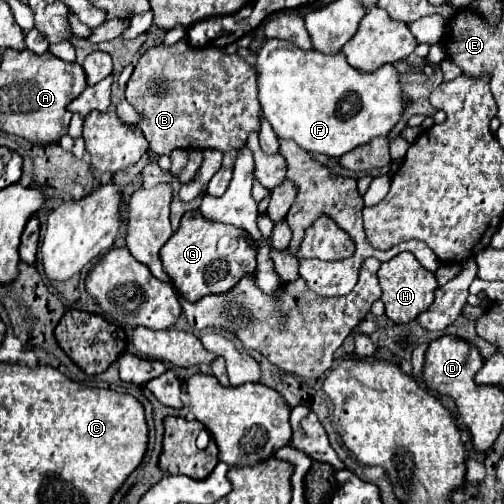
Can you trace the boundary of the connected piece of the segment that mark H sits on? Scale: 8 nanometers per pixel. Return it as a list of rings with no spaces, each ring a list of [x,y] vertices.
[[[399,253],[397,257],[389,259],[379,269],[379,285],[383,289],[381,301],[385,303],[385,315],[395,323],[409,323],[413,321],[423,309],[427,309],[433,303],[433,293],[437,287],[435,275],[429,273],[419,265],[419,261],[413,257],[413,253]]]

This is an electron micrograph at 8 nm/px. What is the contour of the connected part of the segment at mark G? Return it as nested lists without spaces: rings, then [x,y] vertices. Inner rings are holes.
[[[187,211],[181,217],[179,229],[161,249],[163,269],[187,301],[197,301],[209,293],[229,291],[245,273],[255,269],[255,257],[257,245],[249,241],[249,233],[245,233],[245,229],[217,221],[205,221],[201,211]]]

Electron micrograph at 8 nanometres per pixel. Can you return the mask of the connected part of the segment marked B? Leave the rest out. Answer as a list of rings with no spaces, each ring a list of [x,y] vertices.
[[[179,39],[175,45],[171,47],[165,47],[165,45],[157,45],[157,47],[151,47],[147,49],[139,63],[135,65],[135,71],[127,83],[127,89],[125,89],[125,97],[127,101],[143,113],[143,121],[137,125],[145,139],[149,141],[149,147],[157,153],[157,155],[169,155],[173,149],[217,149],[221,153],[229,153],[229,151],[239,151],[241,145],[247,143],[247,137],[249,133],[259,133],[261,131],[261,107],[259,107],[259,101],[257,101],[257,83],[255,83],[255,69],[251,63],[247,63],[243,57],[239,55],[225,55],[219,47],[205,47],[205,49],[193,49],[187,45],[187,39]]]

